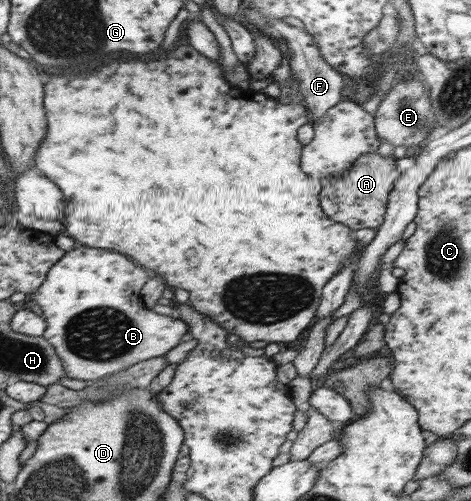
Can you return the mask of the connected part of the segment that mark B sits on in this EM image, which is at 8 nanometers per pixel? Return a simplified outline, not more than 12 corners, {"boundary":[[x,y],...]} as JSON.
{"boundary":[[66,253],[31,297],[68,378],[162,357],[184,320],[146,310],[148,271]]}

